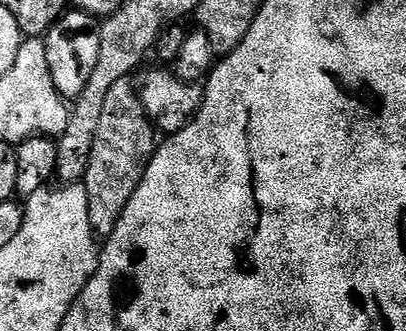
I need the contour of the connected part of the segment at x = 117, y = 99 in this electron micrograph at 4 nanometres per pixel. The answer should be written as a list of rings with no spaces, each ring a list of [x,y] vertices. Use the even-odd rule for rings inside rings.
[[[128,78],[111,85],[111,93],[107,93],[107,101],[103,105],[103,117],[99,117],[91,161],[83,180],[93,233],[98,237],[107,237],[115,229],[119,217],[123,217],[123,209],[127,209],[127,201],[131,201],[131,193],[139,189],[139,181],[143,181],[143,173],[159,146],[155,124],[145,112],[133,82],[132,78]]]

